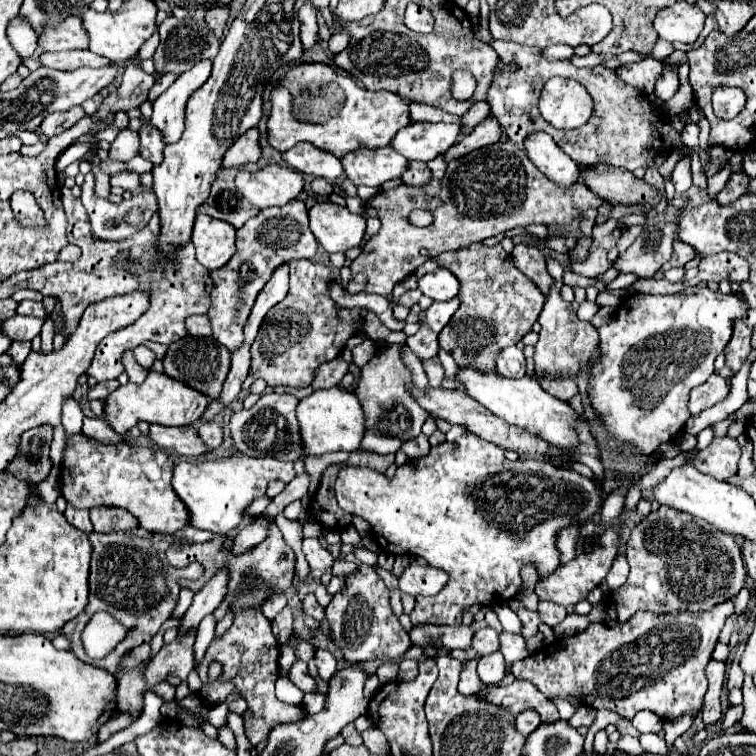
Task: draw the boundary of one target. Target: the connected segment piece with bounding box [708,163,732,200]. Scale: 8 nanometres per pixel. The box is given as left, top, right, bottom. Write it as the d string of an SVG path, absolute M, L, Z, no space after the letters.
M728 163L724 172L708 178L708 196L710 196L710 200L714 200L714 196L724 188L724 184L726 184L726 180L728 180L730 174L732 174L732 167L731 164Z

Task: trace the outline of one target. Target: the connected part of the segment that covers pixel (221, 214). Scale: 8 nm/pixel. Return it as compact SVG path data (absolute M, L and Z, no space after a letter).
M220 168L218 176L212 184L212 194L208 200L198 208L200 214L208 214L212 218L230 222L234 228L240 228L246 220L256 216L260 210L248 204L240 190L234 184L234 178L240 168Z

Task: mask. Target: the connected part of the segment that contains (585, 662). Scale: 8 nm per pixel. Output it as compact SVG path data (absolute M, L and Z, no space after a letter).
M726 600L724 604L718 604L716 608L710 608L708 612L670 612L670 614L660 614L660 616L658 616L658 614L652 614L652 612L636 612L636 614L634 614L628 622L624 622L624 624L606 626L606 624L602 624L602 622L590 622L586 630L582 630L582 632L578 632L578 634L572 634L572 636L556 638L548 648L542 648L542 650L538 650L536 654L530 654L528 658L516 662L516 664L512 666L512 674L514 674L516 678L526 678L526 680L530 680L532 684L536 684L536 688L538 688L540 692L544 692L546 698L550 698L550 700L552 700L554 696L560 696L560 698L578 696L578 698L580 698L586 706L590 706L590 708L596 708L596 710L606 708L606 710L612 710L612 712L616 712L616 714L620 714L620 716L626 716L628 720L632 720L632 718L636 716L636 712L640 712L640 710L650 710L650 712L658 714L662 720L676 720L676 718L680 718L680 716L684 716L684 714L696 716L696 714L700 714L702 700L704 700L706 686L708 686L704 668L706 668L708 660L712 658L712 650L714 650L714 646L716 646L716 642L718 642L718 634L720 634L722 626L724 626L724 620L726 620L732 612L734 612L734 600Z

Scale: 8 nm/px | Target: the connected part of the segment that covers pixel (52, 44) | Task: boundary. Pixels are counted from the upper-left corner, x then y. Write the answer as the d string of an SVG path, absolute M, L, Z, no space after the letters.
M70 16L60 26L46 26L44 34L38 38L38 46L48 52L86 50L88 32L84 32L84 24L78 16Z

